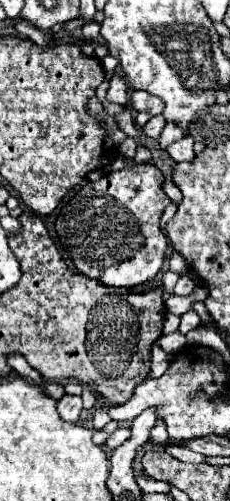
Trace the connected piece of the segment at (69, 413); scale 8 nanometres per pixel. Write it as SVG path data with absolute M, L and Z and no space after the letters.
M64 394L64 396L58 400L58 414L60 414L66 422L78 422L80 410L82 410L82 400L80 400L80 396Z

